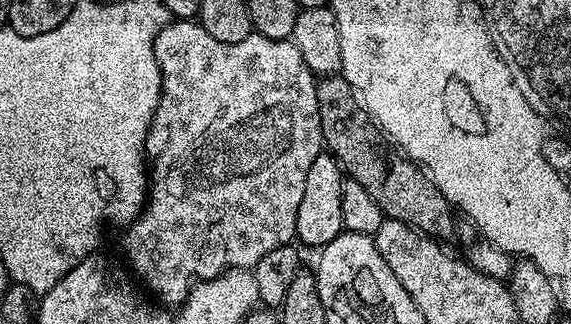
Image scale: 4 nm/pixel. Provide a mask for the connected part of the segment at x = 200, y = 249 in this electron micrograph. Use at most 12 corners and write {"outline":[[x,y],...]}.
{"outline":[[155,36],[151,197],[121,246],[177,308],[296,239],[323,152],[292,40]]}

